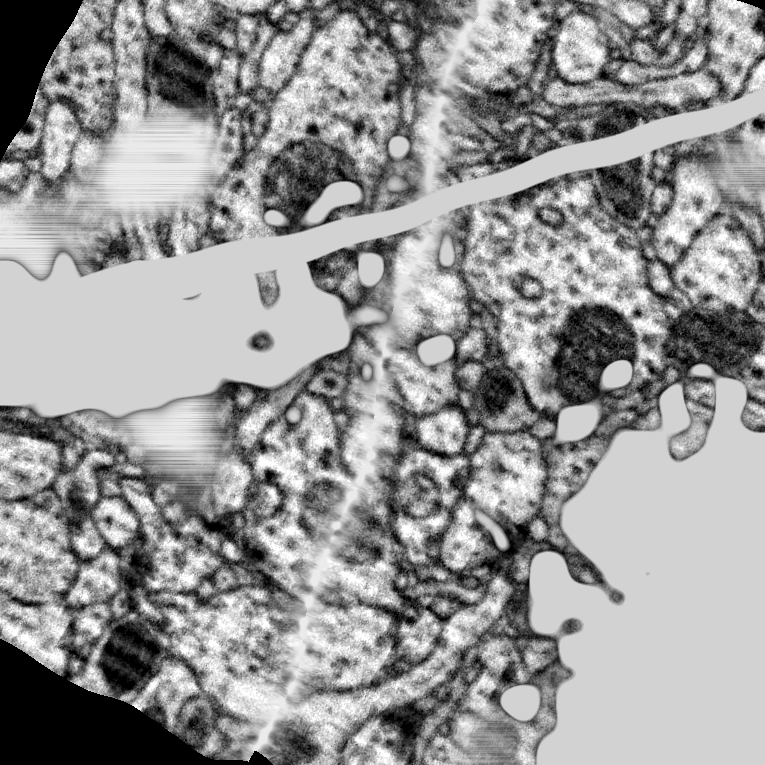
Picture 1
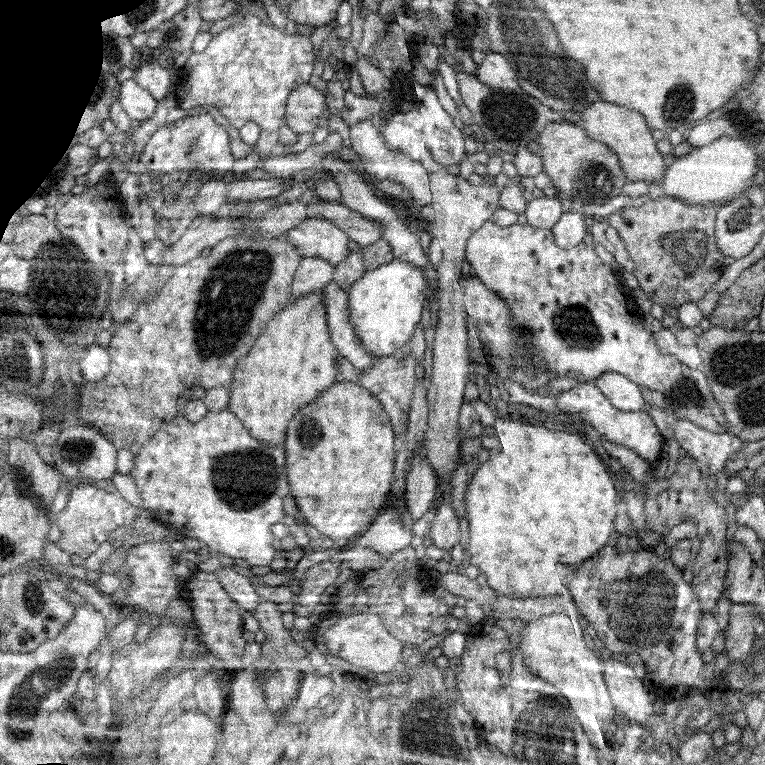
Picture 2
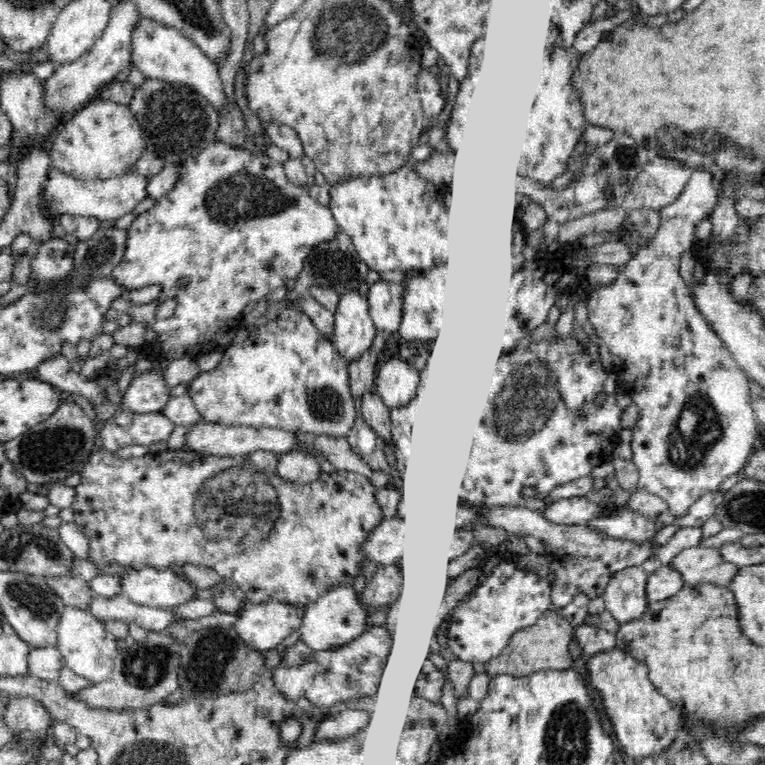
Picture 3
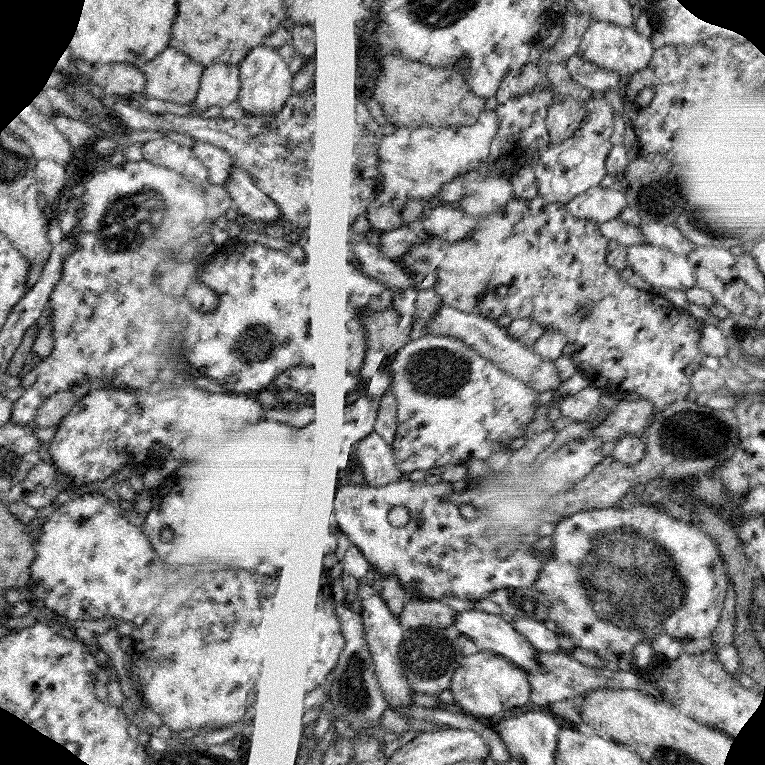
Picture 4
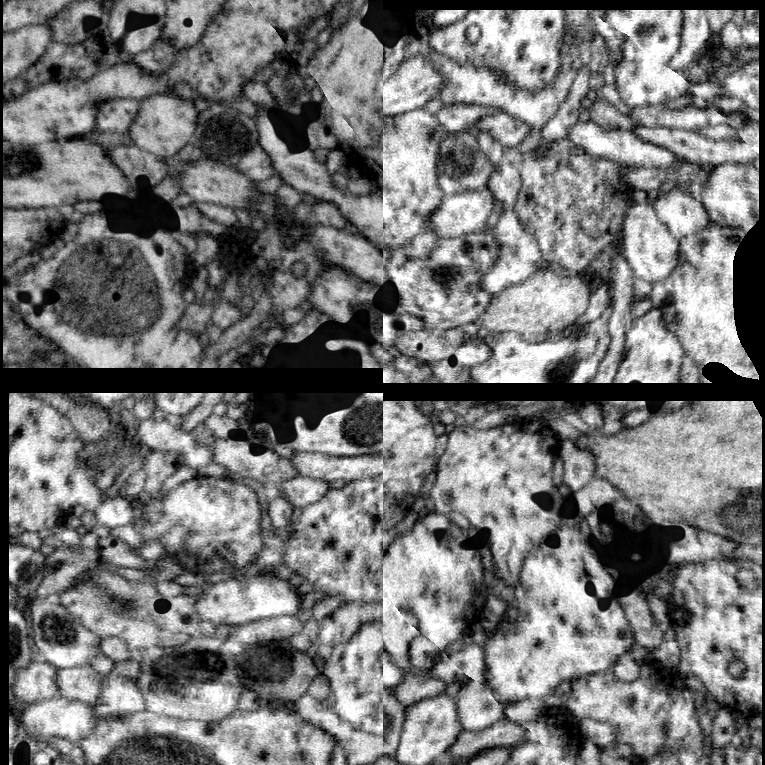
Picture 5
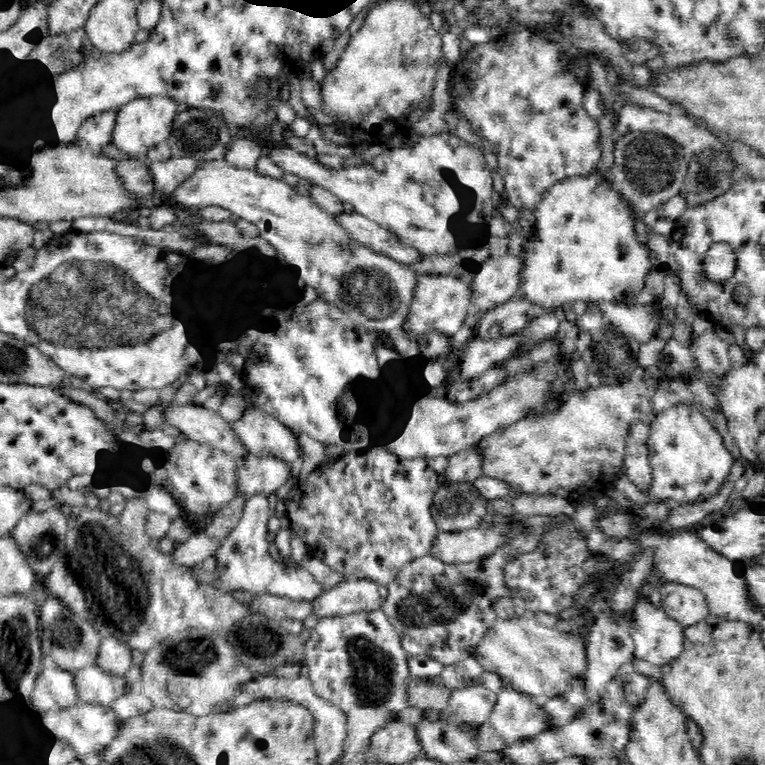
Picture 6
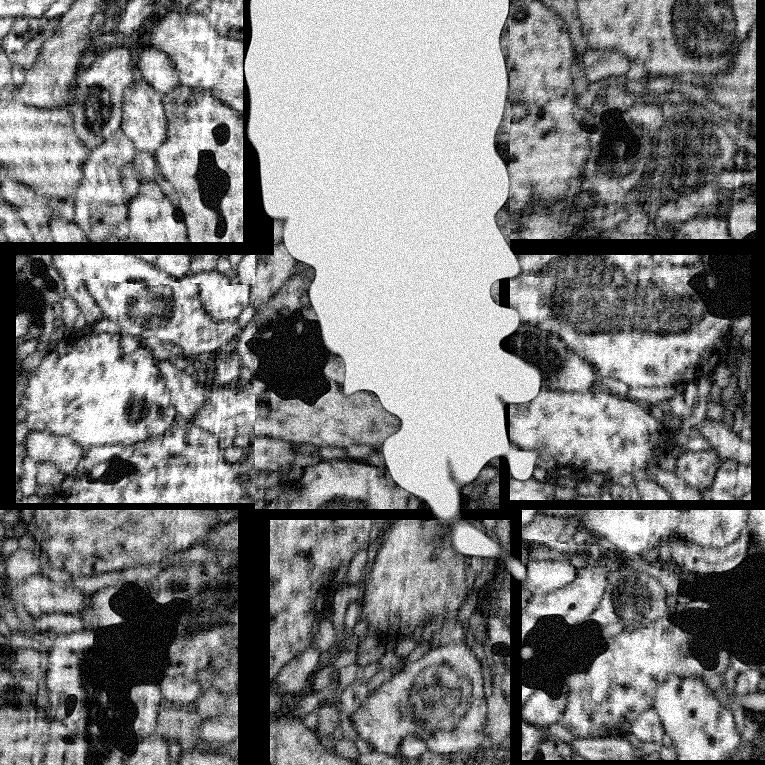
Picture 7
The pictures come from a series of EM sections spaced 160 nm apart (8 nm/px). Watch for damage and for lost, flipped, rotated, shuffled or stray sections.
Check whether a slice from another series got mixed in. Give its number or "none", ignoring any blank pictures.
2

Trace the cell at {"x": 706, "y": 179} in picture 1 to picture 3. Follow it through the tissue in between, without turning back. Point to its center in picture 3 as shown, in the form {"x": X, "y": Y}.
{"x": 110, "y": 199}

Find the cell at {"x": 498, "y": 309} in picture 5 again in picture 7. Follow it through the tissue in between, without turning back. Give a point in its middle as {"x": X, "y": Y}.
{"x": 44, "y": 151}

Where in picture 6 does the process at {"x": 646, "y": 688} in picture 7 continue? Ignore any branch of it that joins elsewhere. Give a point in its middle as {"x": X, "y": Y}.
{"x": 567, "y": 455}

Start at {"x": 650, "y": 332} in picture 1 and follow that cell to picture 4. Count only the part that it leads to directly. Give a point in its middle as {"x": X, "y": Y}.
{"x": 447, "y": 552}

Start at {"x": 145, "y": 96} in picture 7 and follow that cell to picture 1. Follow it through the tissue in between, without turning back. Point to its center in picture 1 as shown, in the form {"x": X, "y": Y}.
{"x": 114, "y": 520}

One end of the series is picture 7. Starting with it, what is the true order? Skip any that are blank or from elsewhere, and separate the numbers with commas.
7, 6, 5, 4, 3, 1

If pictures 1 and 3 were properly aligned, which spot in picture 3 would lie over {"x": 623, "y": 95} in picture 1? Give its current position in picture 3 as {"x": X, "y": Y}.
{"x": 16, "y": 296}

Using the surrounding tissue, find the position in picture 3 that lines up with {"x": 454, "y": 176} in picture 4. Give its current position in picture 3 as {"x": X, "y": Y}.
{"x": 488, "y": 606}

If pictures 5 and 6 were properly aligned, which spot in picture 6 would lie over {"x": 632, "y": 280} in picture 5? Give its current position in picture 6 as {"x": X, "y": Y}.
{"x": 622, "y": 647}

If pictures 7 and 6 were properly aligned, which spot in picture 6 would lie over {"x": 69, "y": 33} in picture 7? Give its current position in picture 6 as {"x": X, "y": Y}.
{"x": 592, "y": 570}

